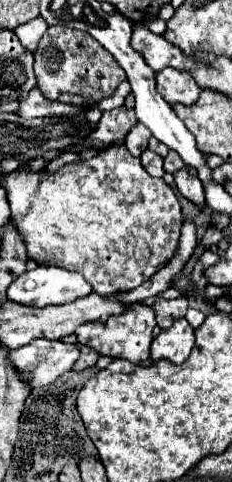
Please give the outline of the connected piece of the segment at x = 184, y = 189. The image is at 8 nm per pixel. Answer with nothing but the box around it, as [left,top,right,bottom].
[175,166,205,206]

